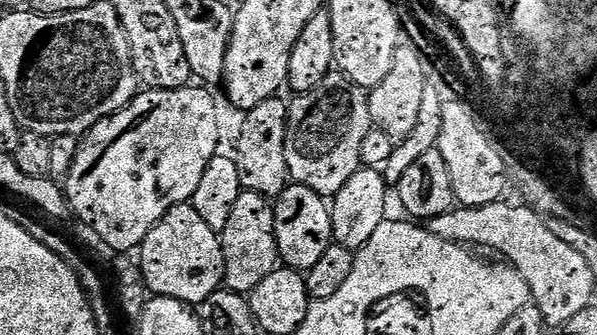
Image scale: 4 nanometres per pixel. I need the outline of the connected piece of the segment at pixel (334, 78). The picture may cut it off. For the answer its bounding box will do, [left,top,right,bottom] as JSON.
[285,73,374,197]

